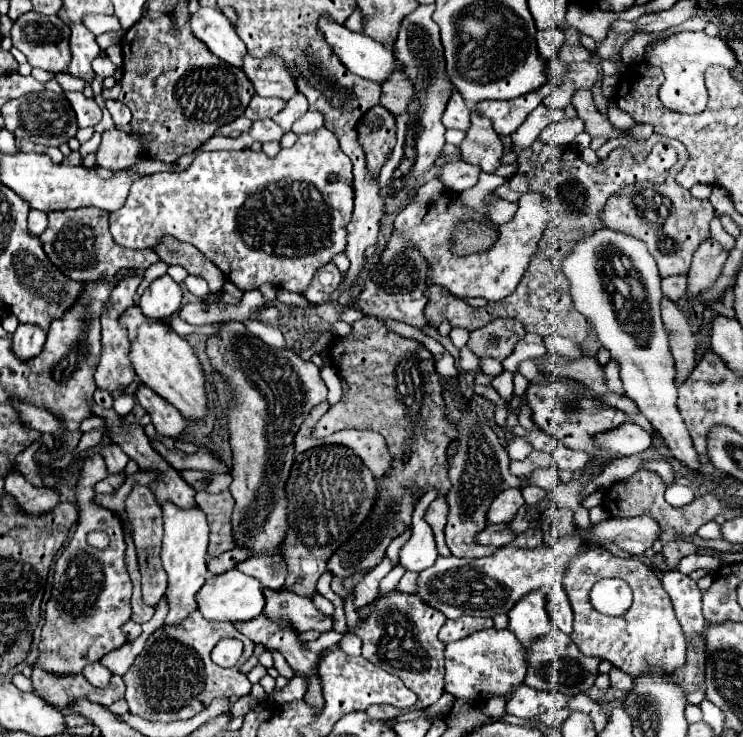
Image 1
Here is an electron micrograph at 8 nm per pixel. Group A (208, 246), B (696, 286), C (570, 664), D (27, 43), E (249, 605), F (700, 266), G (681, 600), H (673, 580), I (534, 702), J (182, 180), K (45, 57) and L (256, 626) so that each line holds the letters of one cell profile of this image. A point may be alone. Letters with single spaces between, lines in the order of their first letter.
A J
B F
C
D K
E
G H
I
L

